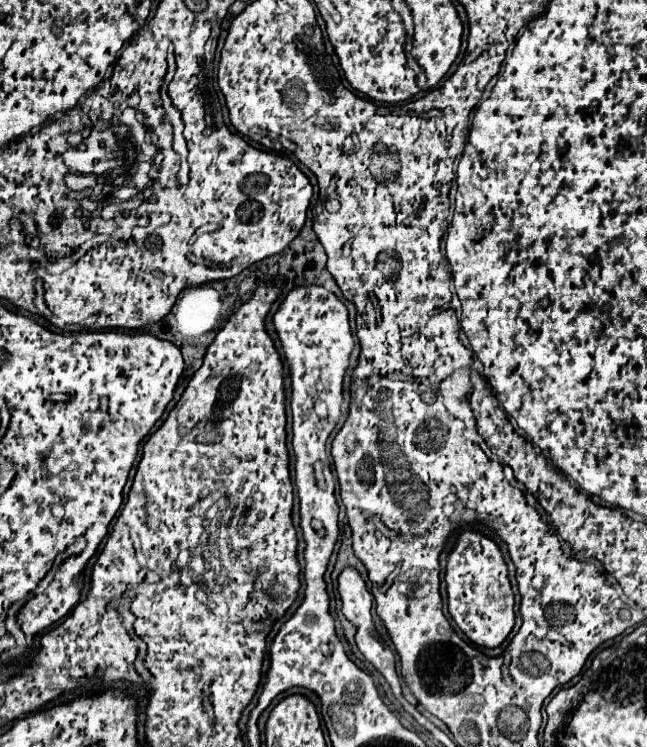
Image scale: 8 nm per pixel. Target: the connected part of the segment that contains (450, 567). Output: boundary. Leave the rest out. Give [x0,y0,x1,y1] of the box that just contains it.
[447,530,515,648]

